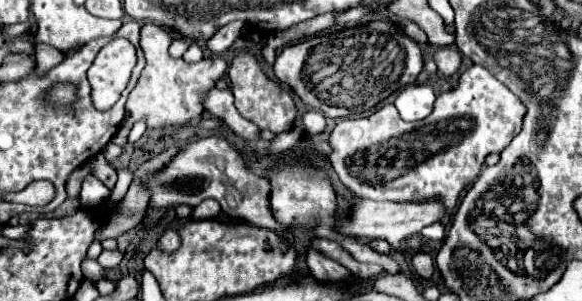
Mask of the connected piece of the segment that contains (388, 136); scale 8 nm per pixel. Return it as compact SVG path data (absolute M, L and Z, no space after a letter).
M471 66L461 74L459 86L439 94L433 112L425 120L403 122L394 104L384 104L375 114L359 120L341 120L329 136L329 160L339 176L339 180L357 196L367 200L403 200L421 202L433 196L441 196L449 208L449 216L457 206L459 194L467 184L471 184L485 162L489 152L501 152L509 146L509 140L521 132L521 120L525 116L525 104L491 72L483 66Z

